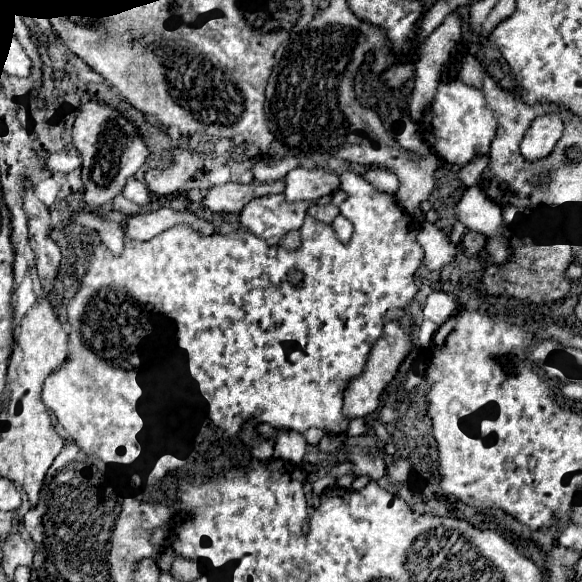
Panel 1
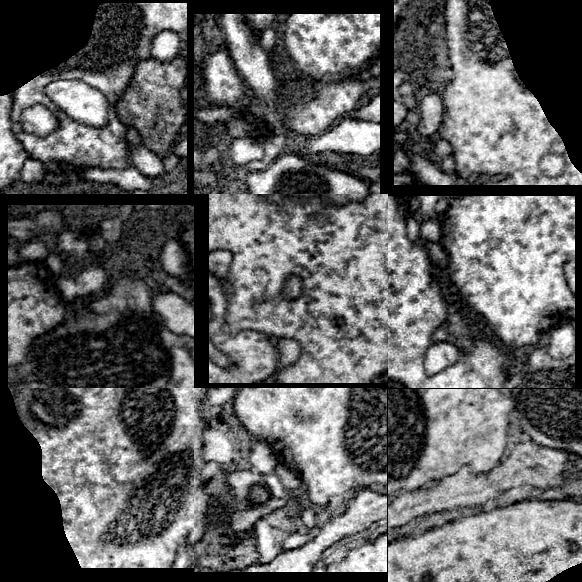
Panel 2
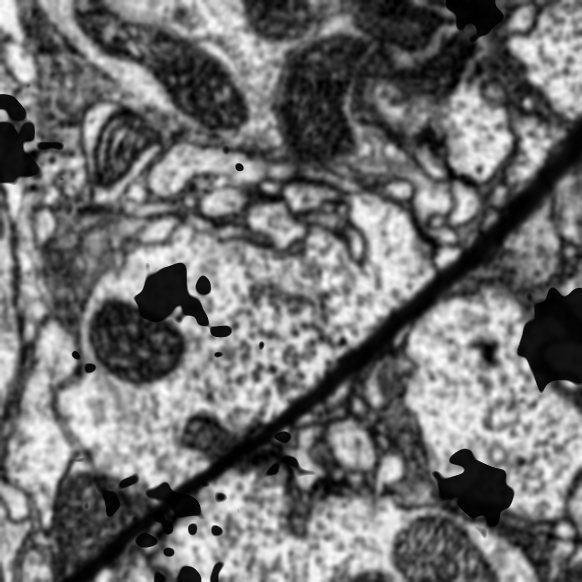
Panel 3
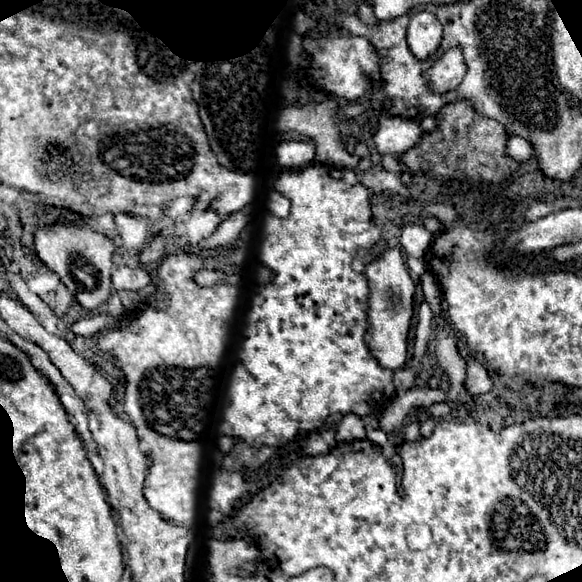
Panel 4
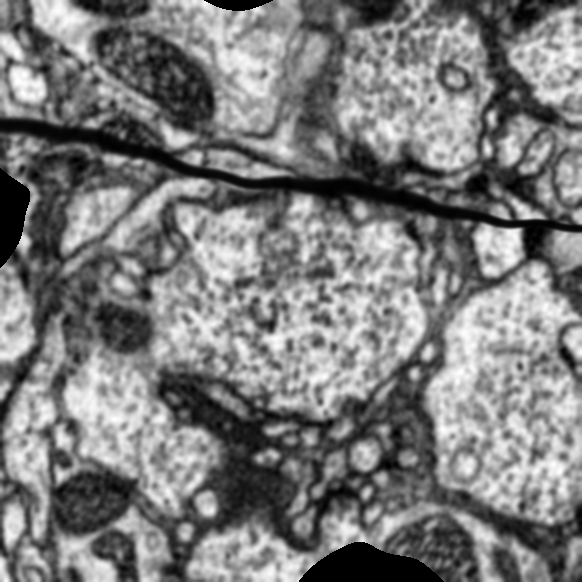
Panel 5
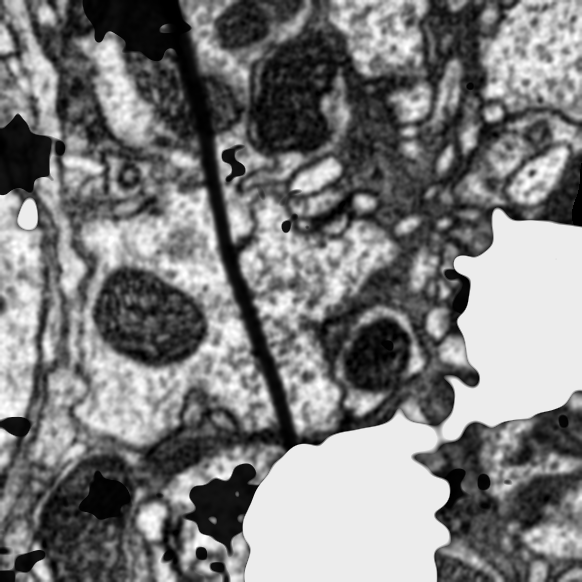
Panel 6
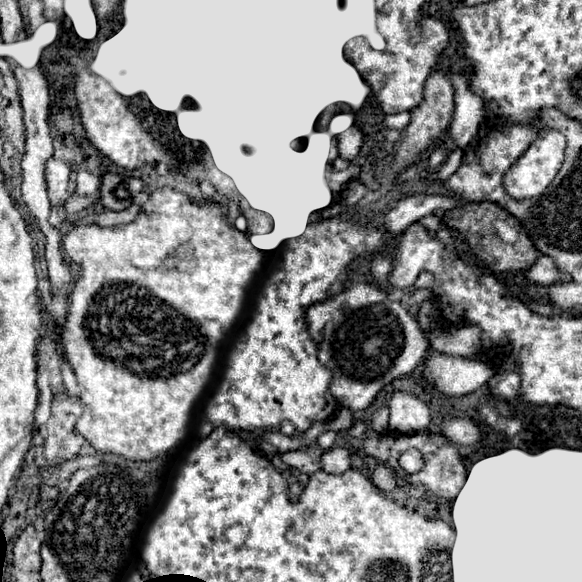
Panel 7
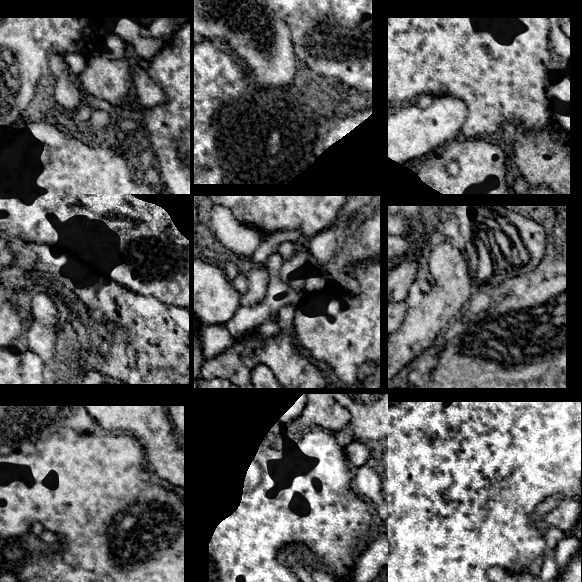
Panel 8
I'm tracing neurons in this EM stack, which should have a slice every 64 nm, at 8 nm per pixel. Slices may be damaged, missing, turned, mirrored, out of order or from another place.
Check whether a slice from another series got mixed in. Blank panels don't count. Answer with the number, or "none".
none

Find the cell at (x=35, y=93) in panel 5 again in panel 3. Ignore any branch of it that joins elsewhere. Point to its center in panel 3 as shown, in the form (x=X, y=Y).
(x=20, y=60)

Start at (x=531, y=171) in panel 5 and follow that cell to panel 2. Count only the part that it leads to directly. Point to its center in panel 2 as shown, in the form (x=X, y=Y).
(x=40, y=120)

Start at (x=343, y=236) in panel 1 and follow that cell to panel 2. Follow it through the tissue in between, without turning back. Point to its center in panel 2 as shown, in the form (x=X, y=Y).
(x=216, y=261)

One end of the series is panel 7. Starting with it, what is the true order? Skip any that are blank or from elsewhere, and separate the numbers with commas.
7, 6, 2, 4, 1, 3, 8, 5

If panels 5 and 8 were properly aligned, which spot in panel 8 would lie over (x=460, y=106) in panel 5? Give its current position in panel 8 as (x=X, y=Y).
(x=351, y=353)

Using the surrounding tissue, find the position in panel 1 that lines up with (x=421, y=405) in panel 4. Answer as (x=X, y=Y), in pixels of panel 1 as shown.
(x=365, y=458)

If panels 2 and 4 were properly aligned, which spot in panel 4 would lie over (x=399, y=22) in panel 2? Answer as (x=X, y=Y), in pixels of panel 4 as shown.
(x=545, y=372)

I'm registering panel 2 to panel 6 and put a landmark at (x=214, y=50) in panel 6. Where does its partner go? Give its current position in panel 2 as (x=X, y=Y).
(x=89, y=421)

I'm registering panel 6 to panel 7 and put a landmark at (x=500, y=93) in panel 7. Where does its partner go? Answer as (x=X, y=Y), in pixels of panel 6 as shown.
(x=505, y=101)

